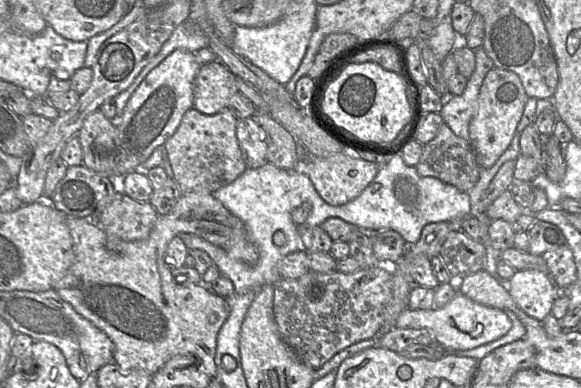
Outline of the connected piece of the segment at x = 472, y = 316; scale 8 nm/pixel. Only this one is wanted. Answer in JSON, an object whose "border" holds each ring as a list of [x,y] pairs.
{"border":[[[460,292],[443,308],[429,310],[404,310],[396,320],[396,328],[425,328],[444,347],[446,352],[470,350],[497,340],[507,334],[512,327],[506,313],[498,308],[488,307],[471,300]]]}

